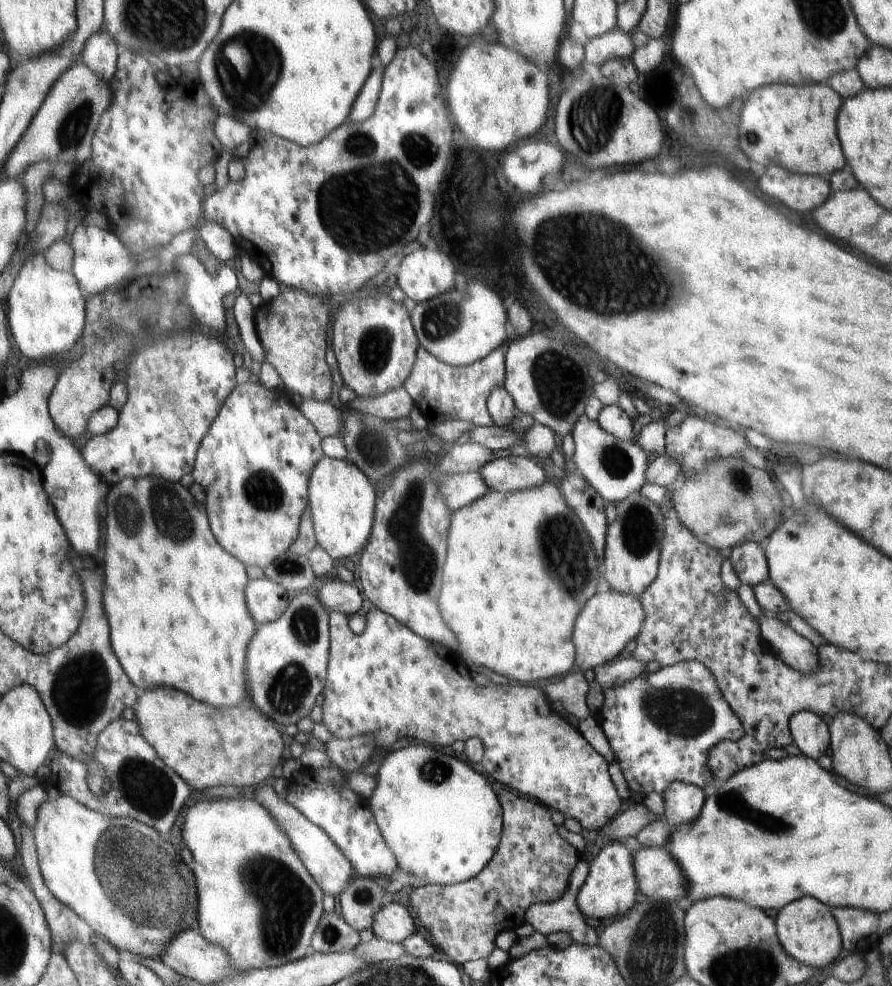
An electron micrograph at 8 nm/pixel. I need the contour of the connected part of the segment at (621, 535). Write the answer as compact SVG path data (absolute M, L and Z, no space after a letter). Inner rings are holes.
M643 491L635 492L620 503L615 503L616 521L607 526L603 557L600 568L604 578L608 581L610 589L627 595L634 595L636 598L642 595L652 583L655 582L659 570L659 554L661 540L664 534L665 517L660 506L650 501Z

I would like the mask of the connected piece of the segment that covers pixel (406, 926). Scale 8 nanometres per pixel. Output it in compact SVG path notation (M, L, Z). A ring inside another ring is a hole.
M386 900L374 914L371 929L375 938L390 943L402 943L416 934L418 924L414 924L410 912L406 912L406 906Z

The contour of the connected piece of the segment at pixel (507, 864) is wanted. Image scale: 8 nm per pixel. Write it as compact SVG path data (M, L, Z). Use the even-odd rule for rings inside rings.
M492 780L492 788L498 794L502 806L503 824L502 838L492 864L484 868L475 878L456 885L421 884L410 894L410 904L420 920L420 924L430 932L431 942L441 951L442 956L453 964L464 965L477 959L488 959L492 954L496 933L507 929L516 929L526 923L528 908L532 904L560 899L564 888L569 888L570 874L576 866L576 850L574 846L559 835L557 826L551 818L551 810L538 801L504 789L506 786Z

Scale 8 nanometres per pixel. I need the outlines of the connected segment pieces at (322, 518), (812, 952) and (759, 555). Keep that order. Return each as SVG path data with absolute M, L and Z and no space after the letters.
M324 456L324 460L316 466L316 472L312 472L312 480L308 479L307 504L312 516L312 528L317 544L333 560L343 562L371 539L376 503L376 494L368 476L350 461Z
M804 898L804 900L794 900L788 904L788 908L782 908L776 917L775 925L778 926L779 942L788 954L807 966L822 968L832 964L838 956L843 944L840 944L839 924L830 914L830 908L820 904L816 898Z
M752 541L741 542L738 547L731 549L730 564L737 572L741 584L753 587L770 578L770 565L764 551L758 543Z

